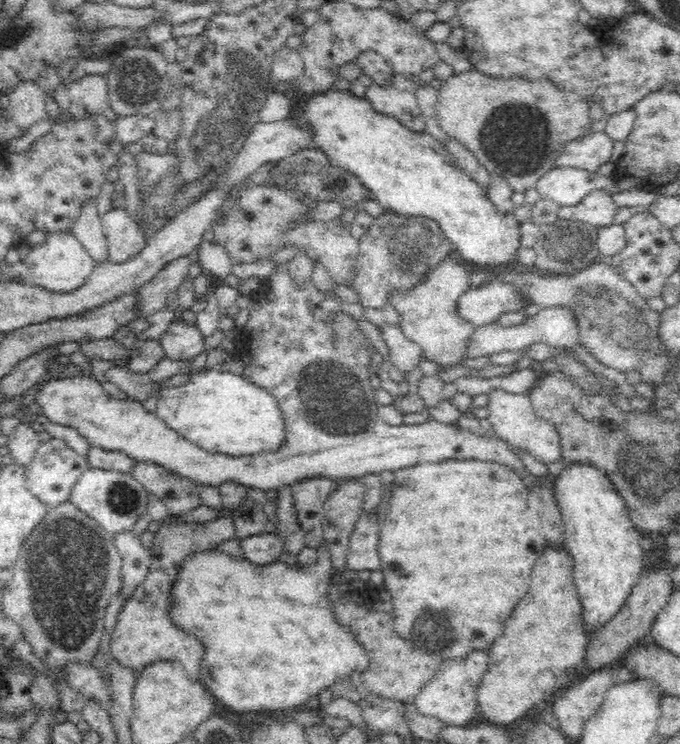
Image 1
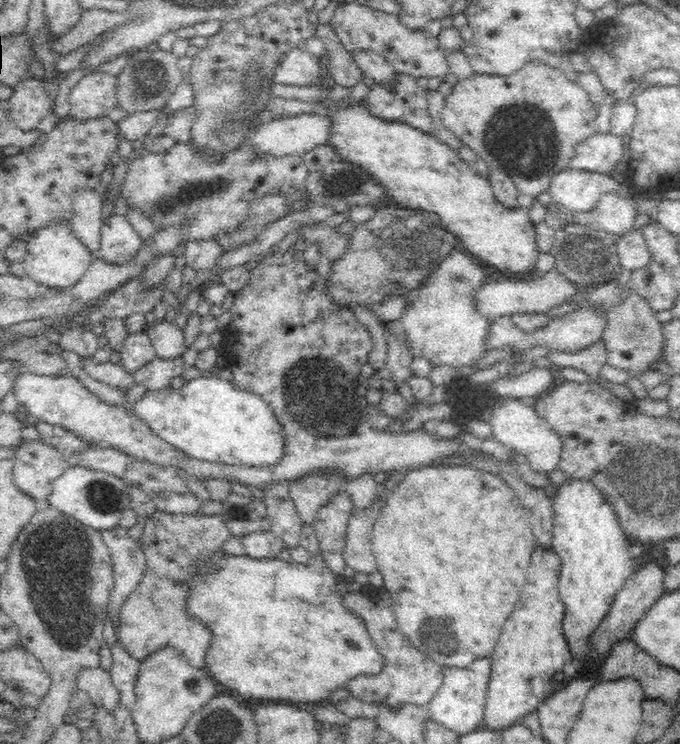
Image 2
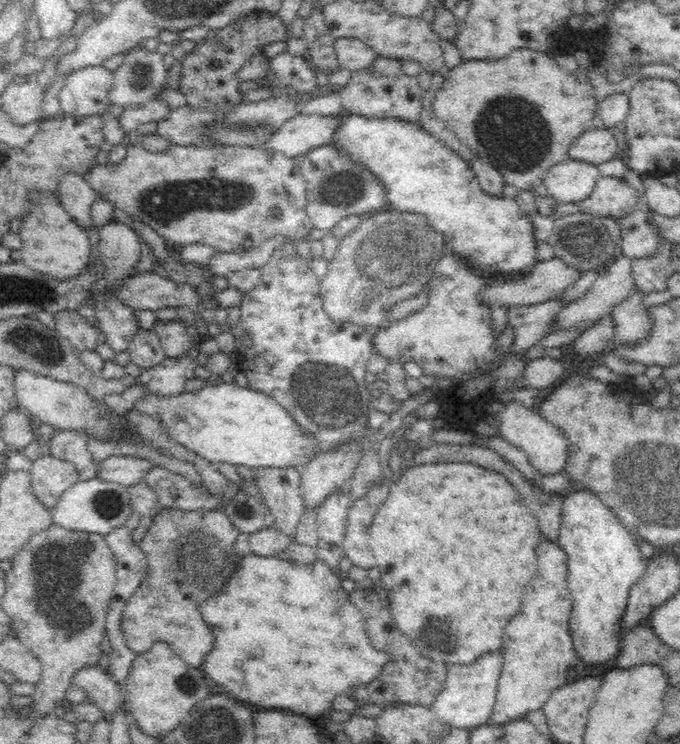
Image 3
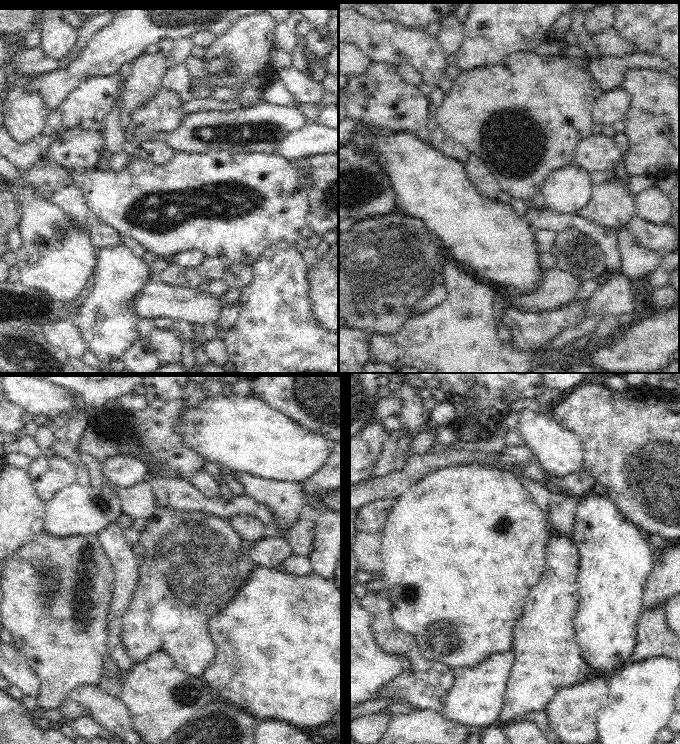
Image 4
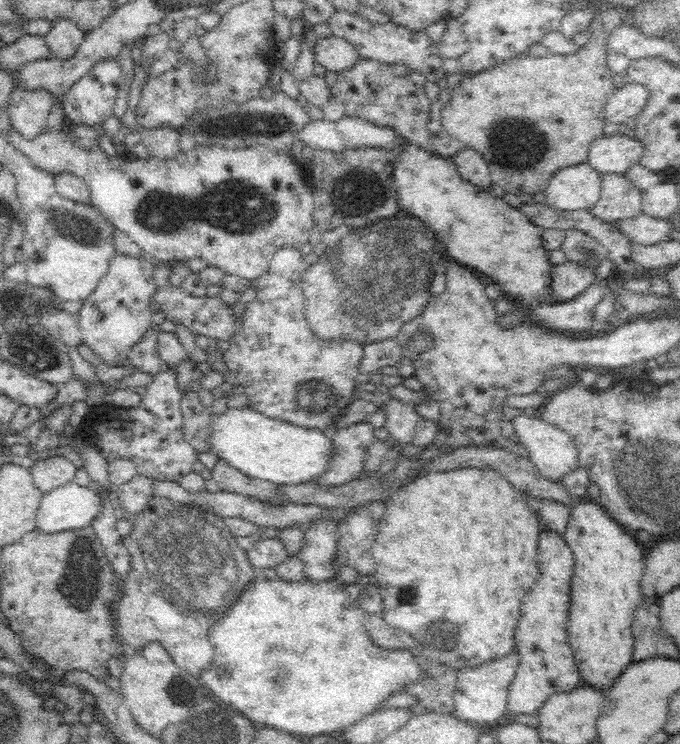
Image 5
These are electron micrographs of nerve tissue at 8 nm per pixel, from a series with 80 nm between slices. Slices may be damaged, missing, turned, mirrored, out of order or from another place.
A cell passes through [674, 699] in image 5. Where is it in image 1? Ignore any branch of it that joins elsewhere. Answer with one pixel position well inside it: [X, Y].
[675, 714]

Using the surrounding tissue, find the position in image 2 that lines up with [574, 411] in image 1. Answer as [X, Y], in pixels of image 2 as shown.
[578, 418]

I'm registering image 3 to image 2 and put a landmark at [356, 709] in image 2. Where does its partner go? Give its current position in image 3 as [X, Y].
[351, 711]

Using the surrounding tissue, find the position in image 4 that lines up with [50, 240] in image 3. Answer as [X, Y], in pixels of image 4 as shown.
[49, 258]

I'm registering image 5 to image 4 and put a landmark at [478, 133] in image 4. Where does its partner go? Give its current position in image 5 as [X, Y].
[479, 133]

